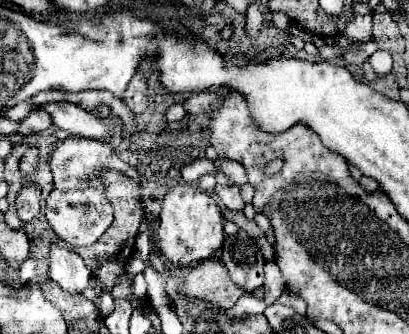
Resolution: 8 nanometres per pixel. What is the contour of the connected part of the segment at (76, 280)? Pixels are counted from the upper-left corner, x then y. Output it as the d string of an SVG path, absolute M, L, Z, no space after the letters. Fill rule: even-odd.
M51 246L51 264L49 278L57 282L71 296L81 294L91 280L91 272L85 266L83 258L75 252L69 252L63 246Z

